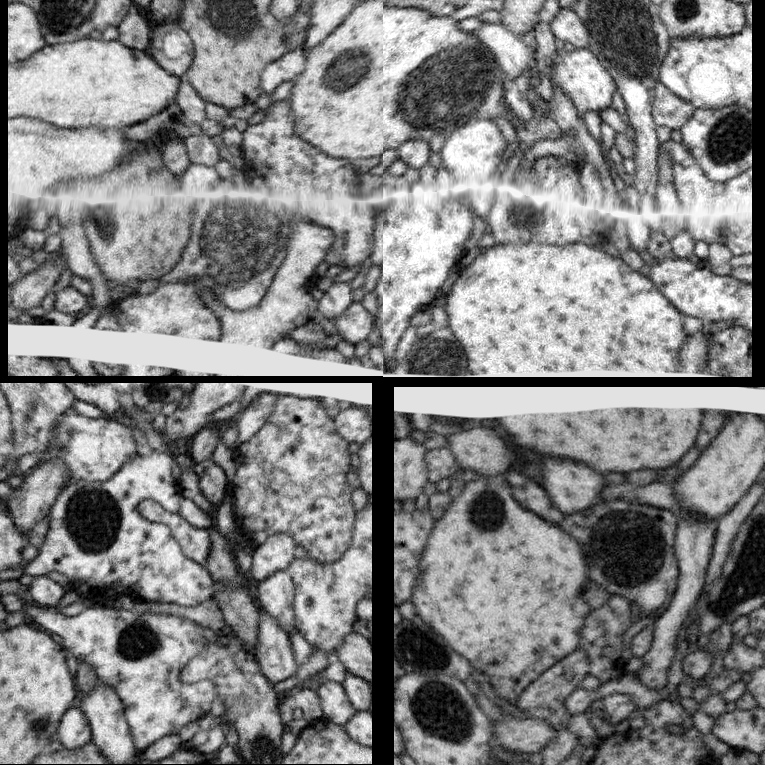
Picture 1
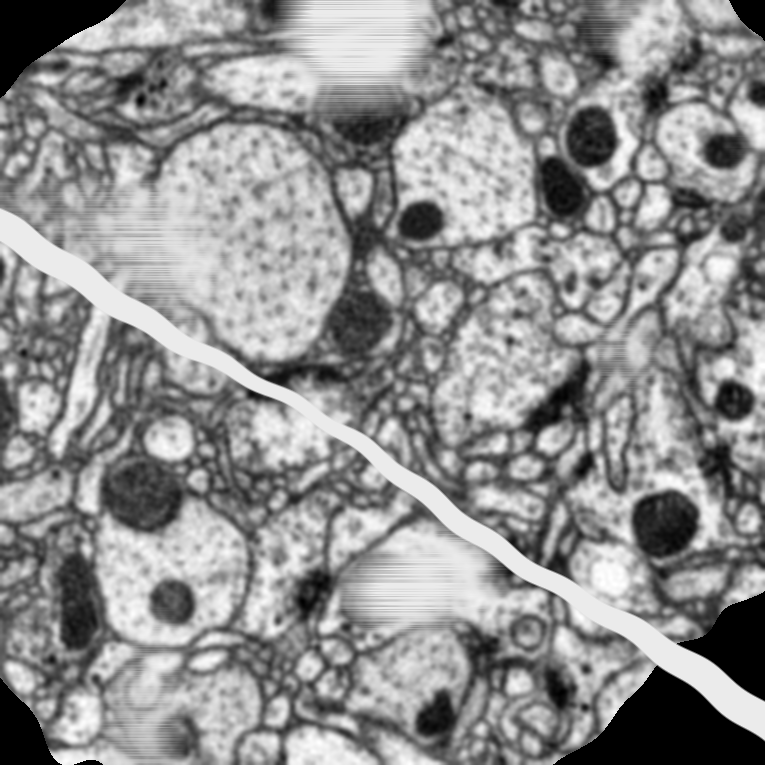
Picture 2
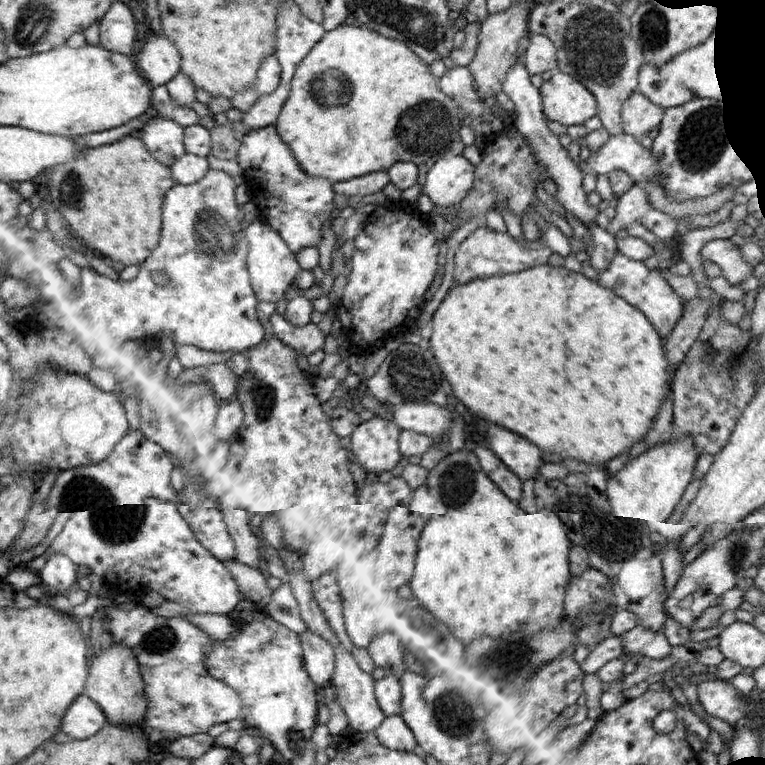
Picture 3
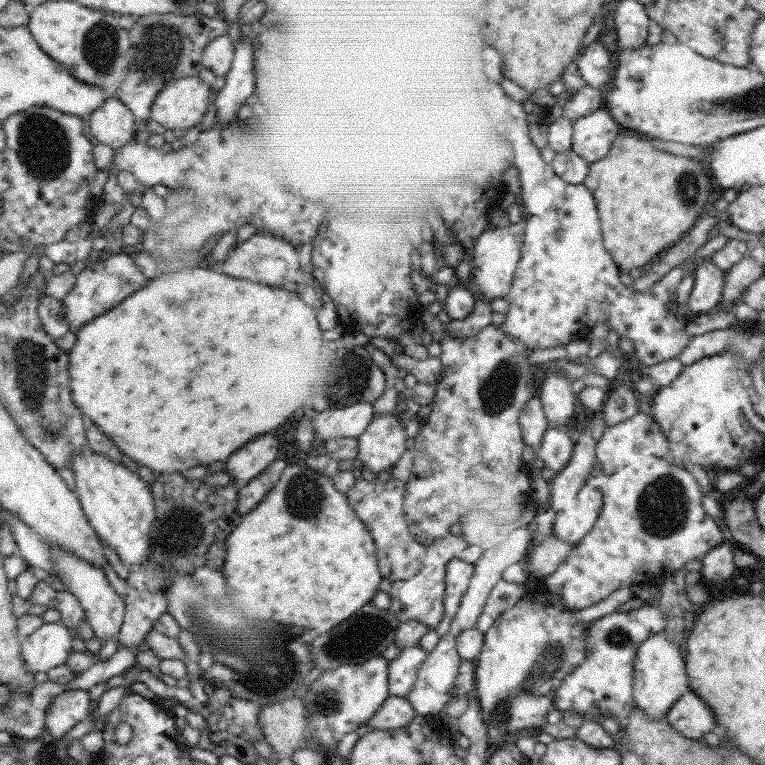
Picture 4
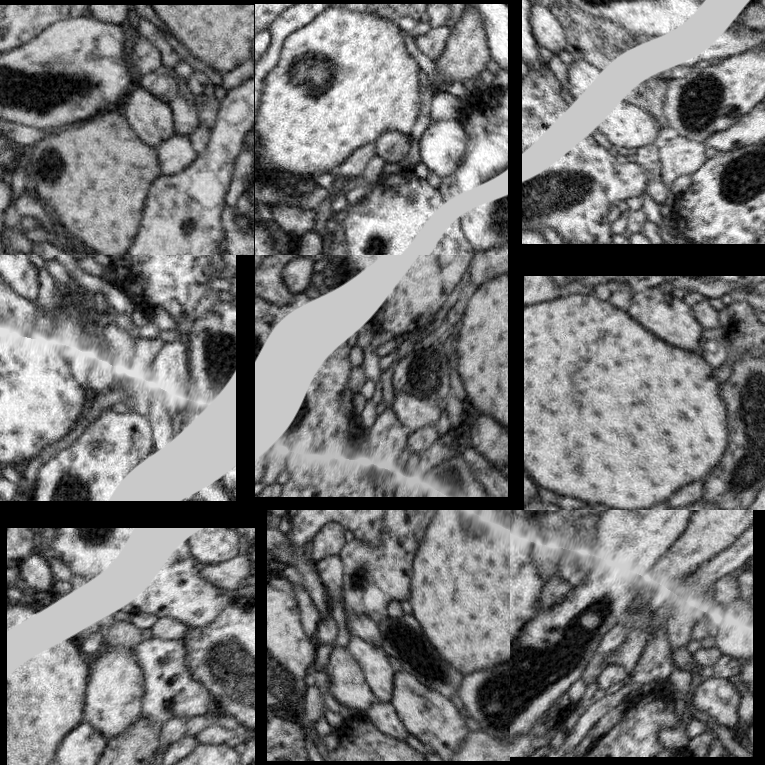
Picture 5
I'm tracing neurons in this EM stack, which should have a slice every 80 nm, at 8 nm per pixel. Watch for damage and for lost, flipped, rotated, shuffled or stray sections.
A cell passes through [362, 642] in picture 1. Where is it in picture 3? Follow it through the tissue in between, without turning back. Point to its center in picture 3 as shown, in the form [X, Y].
[385, 652]

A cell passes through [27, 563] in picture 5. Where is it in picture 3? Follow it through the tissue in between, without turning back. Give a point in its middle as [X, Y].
[59, 573]

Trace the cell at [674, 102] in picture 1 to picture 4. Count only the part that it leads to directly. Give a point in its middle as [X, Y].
[112, 124]

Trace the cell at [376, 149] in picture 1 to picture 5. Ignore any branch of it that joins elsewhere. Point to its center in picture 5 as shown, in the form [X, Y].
[341, 80]

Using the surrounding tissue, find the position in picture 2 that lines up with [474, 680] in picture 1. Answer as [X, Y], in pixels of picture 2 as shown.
[541, 131]

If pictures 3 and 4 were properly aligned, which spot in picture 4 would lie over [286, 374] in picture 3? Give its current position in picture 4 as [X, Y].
[467, 370]

